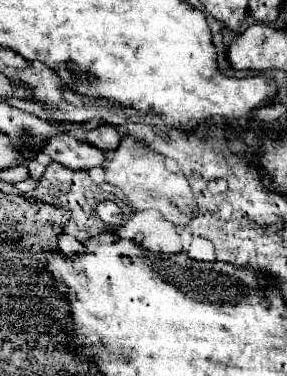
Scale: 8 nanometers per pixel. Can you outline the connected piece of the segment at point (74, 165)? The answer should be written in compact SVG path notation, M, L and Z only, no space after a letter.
M57 134L45 142L43 152L51 156L55 162L63 164L71 170L89 170L95 166L103 166L105 152L81 142L69 134Z

